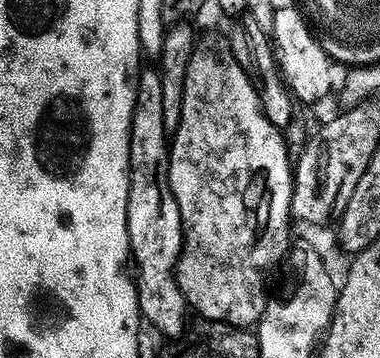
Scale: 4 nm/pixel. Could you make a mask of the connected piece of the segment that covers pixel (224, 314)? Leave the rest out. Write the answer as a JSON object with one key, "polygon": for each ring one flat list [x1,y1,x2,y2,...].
{"polygon":[[210,34,207,38,197,39,192,60,188,60,188,72,184,76,184,104,180,112,180,124,177,130,173,131,170,142,170,190,174,193,176,204,180,208,182,217,182,255,178,258,178,268,176,277,178,287,182,289,182,294,186,297,187,307,194,310,203,319,212,322,227,322,233,326,243,328,253,327,260,319,266,307,268,291,266,291,266,277,270,274,270,269,278,261,287,257,292,245,290,239,290,201,294,195,294,170,292,169,292,154,288,149,287,139,283,131,277,126,273,126,264,116,262,105,258,99,258,87,255,79,240,65,234,53,230,51,230,39,218,34]]}

